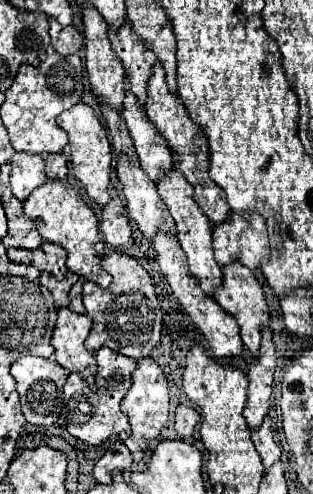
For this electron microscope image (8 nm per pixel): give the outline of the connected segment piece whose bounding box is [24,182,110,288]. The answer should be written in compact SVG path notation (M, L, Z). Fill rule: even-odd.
M46 182L42 186L38 186L30 198L24 202L24 212L26 216L30 216L36 224L36 230L40 232L40 236L56 246L62 246L68 252L68 270L98 284L100 288L108 288L110 286L110 274L106 274L100 266L100 258L104 256L104 244L98 240L98 218L94 214L94 210L80 198L80 194L68 184L68 182Z

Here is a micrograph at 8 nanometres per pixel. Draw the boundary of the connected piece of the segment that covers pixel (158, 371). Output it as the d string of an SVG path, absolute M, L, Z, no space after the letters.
M142 358L138 362L138 368L132 372L132 386L122 398L122 412L128 416L128 422L132 426L130 438L124 440L128 446L134 462L140 462L144 456L144 450L148 450L150 442L158 438L160 430L166 426L169 418L169 385L162 368L152 358Z

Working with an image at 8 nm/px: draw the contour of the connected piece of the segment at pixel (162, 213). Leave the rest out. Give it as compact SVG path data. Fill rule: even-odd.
M120 156L116 164L118 178L122 182L122 192L126 196L128 216L138 224L140 232L146 240L154 238L158 228L166 228L174 232L174 220L164 204L164 200L156 192L156 184L146 176L136 156Z

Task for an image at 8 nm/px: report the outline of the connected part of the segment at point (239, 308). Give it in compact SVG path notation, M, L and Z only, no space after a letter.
M238 260L230 262L228 266L222 268L222 284L214 290L214 300L226 310L230 312L238 326L240 326L240 336L242 336L242 342L248 346L250 354L256 356L258 354L258 346L260 346L260 340L262 340L262 334L260 334L260 326L268 322L268 304L264 300L264 292L262 292L262 286L258 284L254 272L242 264L238 264Z

